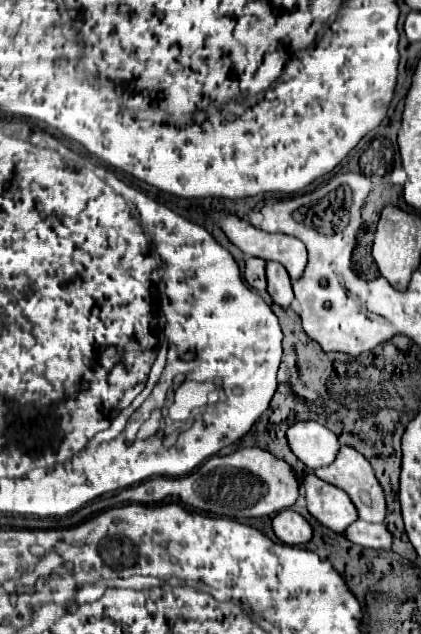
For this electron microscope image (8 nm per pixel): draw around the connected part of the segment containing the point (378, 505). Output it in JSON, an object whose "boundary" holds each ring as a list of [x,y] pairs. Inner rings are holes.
{"boundary":[[[341,446],[335,462],[325,466],[325,468],[317,468],[315,474],[317,474],[317,478],[321,478],[321,480],[345,490],[349,494],[351,502],[355,504],[361,520],[365,520],[365,522],[383,522],[385,520],[385,516],[387,516],[385,492],[383,492],[379,480],[375,478],[375,472],[373,472],[369,460],[363,454],[359,454],[355,448]]]}

